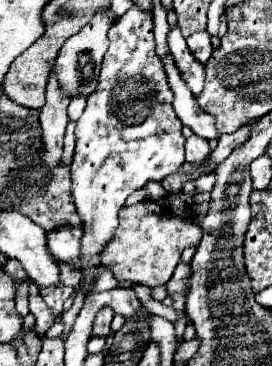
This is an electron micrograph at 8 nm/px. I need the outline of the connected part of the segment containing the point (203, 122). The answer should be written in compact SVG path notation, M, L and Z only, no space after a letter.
M170 53L164 59L164 69L166 69L166 75L168 75L170 89L174 91L174 111L180 117L180 121L184 125L188 125L202 139L208 139L208 141L218 139L214 119L210 115L206 115L206 111L202 111L198 107L192 91L186 87L186 83L182 81L178 69L174 67L174 61L170 59Z

